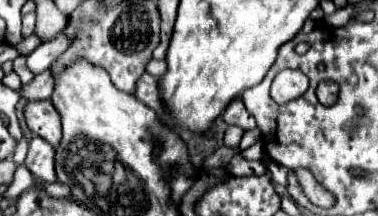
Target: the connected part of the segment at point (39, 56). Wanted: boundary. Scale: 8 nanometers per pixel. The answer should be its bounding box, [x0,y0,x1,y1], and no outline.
[27,30,71,74]

